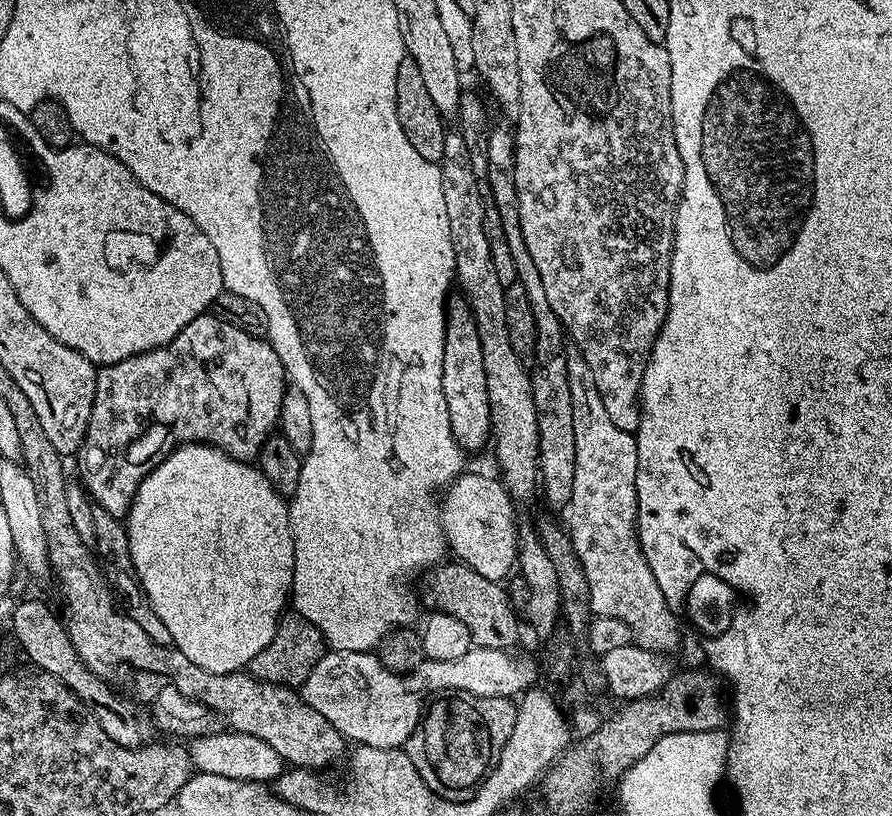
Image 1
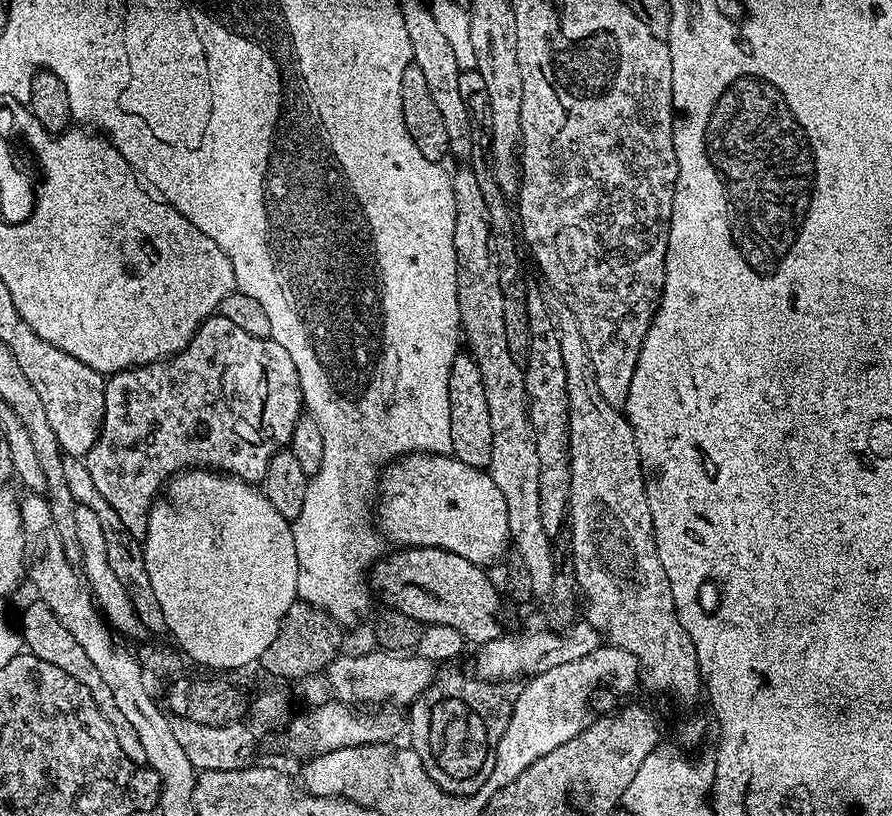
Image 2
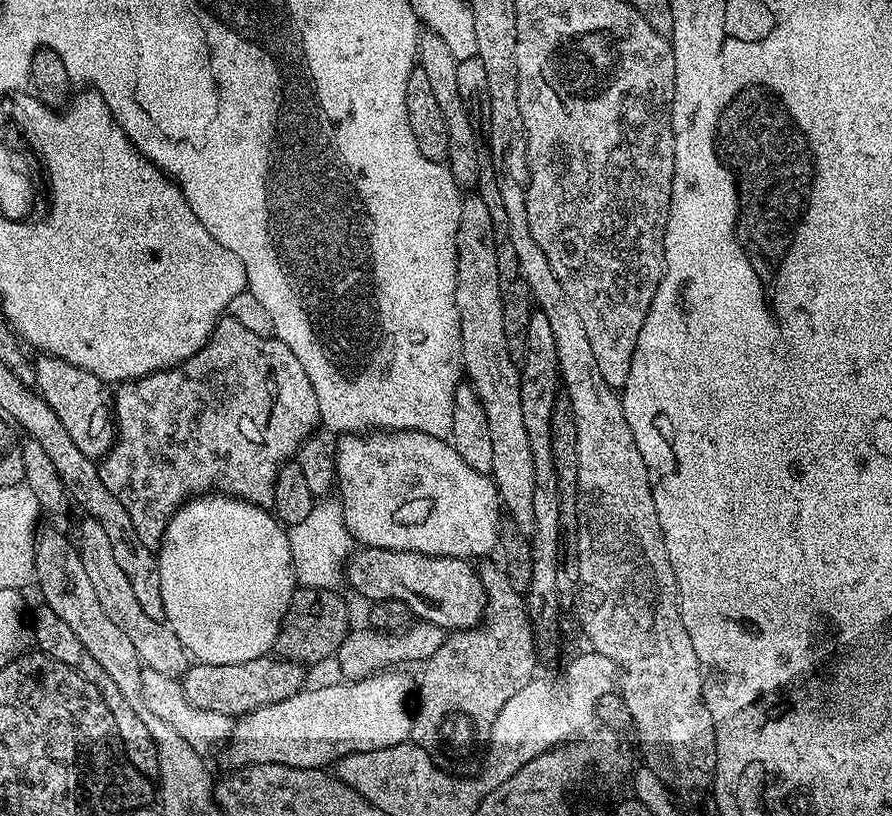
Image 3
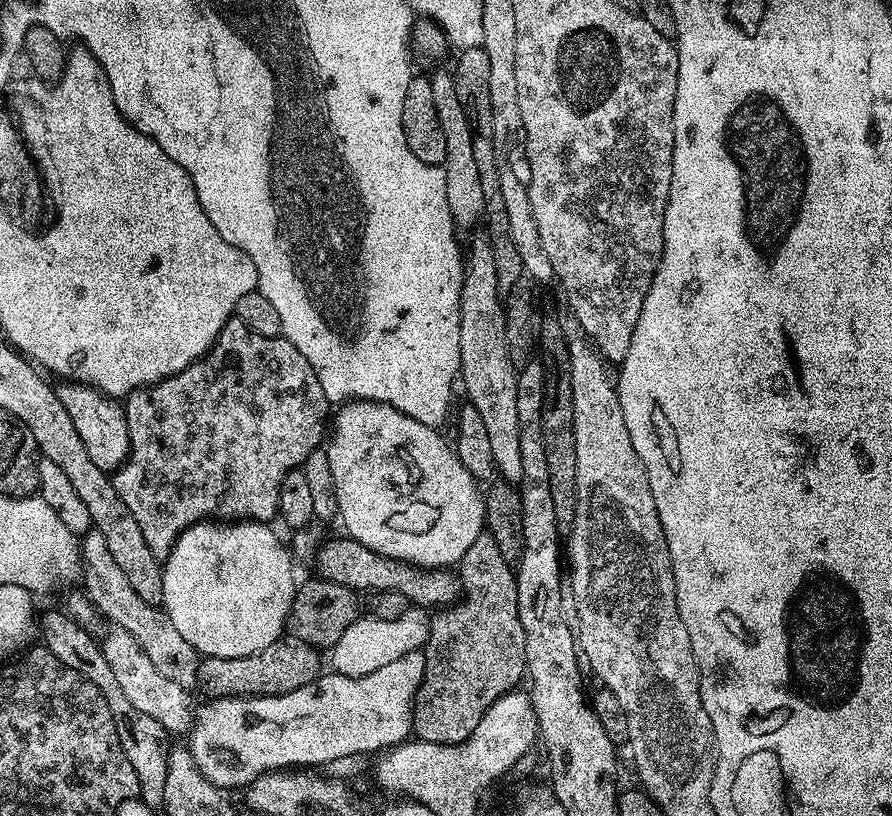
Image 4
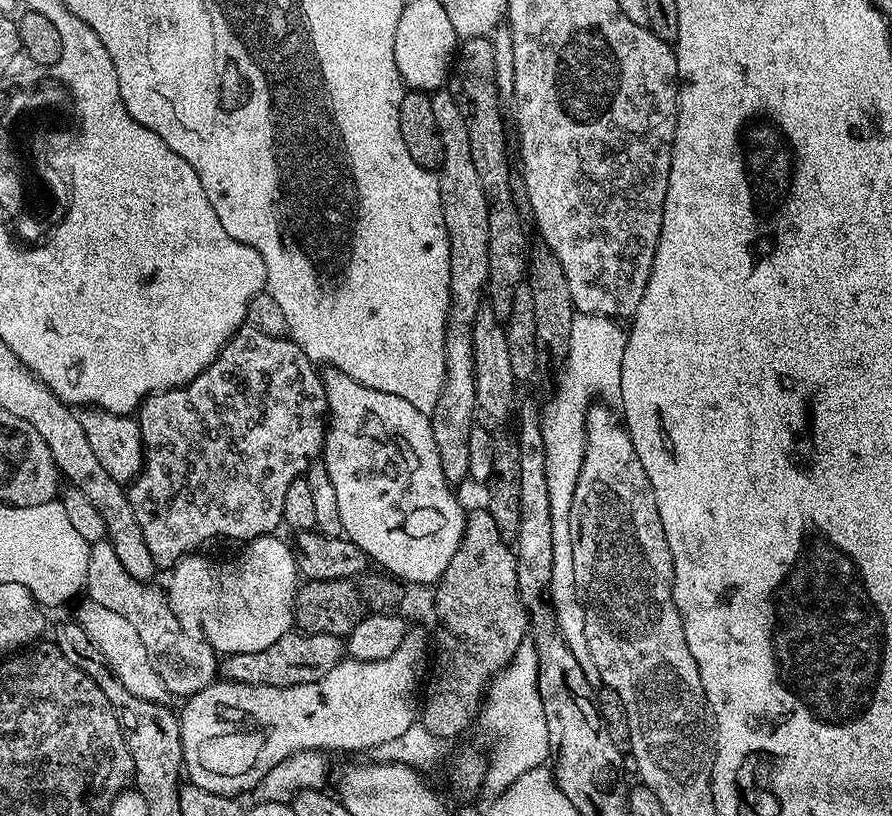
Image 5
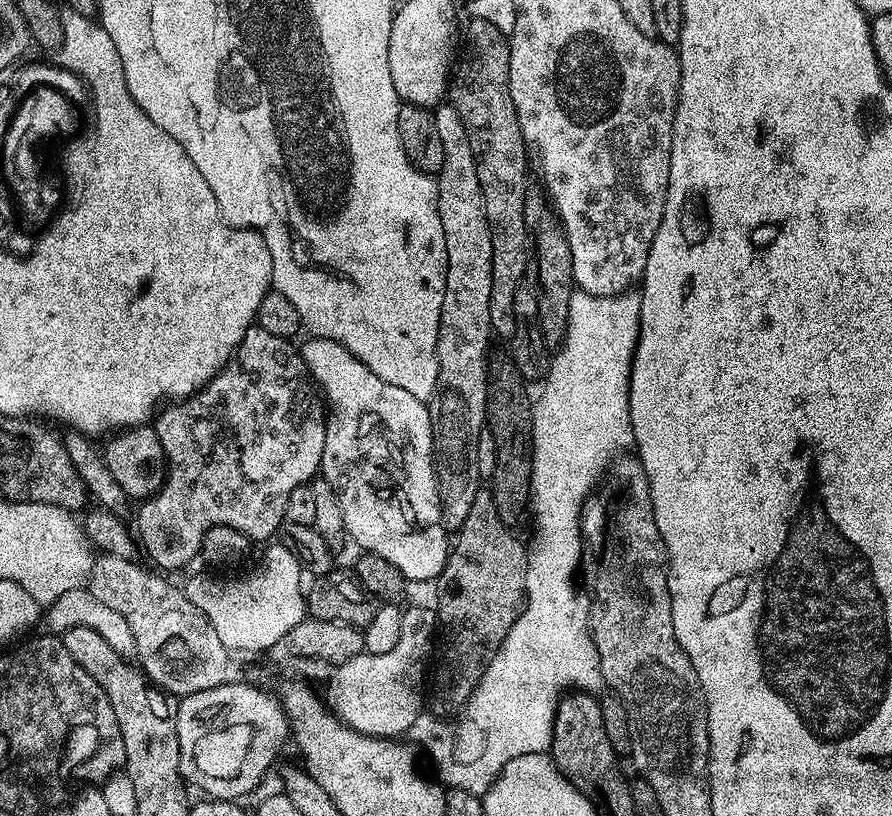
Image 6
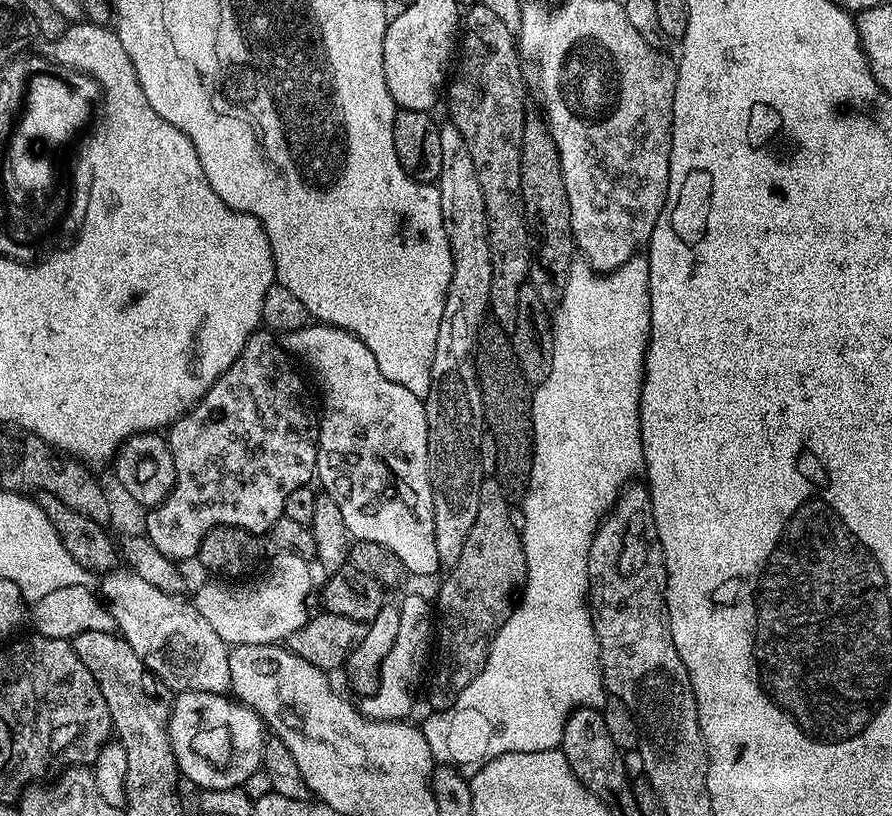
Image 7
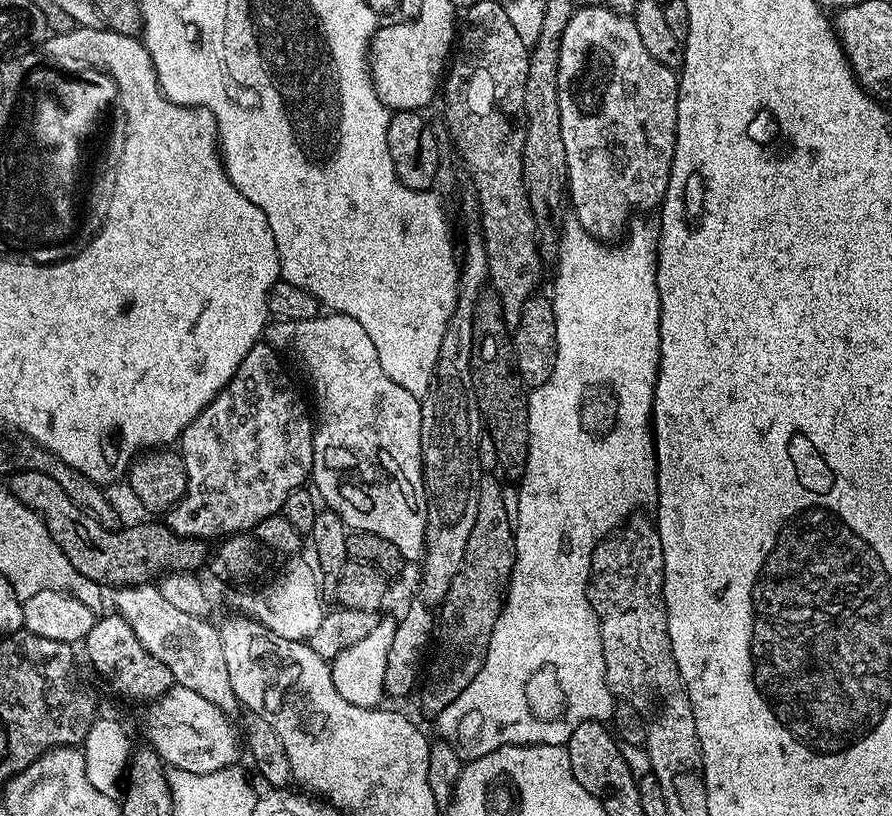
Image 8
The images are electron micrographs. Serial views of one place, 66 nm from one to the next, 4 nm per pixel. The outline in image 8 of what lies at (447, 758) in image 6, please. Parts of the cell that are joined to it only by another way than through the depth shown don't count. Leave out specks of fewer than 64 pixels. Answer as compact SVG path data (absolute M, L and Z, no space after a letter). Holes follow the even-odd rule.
M574 218L565 219L560 234L556 285L550 293L556 319L556 357L550 378L542 382L542 386L531 389L528 397L528 457L524 477L518 481L518 510L514 517L516 561L512 567L512 576L508 580L504 608L500 611L498 622L494 622L494 634L490 634L490 646L486 650L486 662L482 662L482 670L474 674L474 682L470 682L470 686L466 686L466 690L462 690L462 694L458 694L458 698L454 698L454 702L450 702L450 706L446 706L446 710L442 710L434 720L434 724L440 727L439 735L457 752L468 758L490 754L490 750L498 750L507 744L567 745L570 734L574 734L574 730L582 722L608 722L612 719L616 700L606 682L600 619L594 614L592 604L588 600L592 555L610 533L615 532L637 510L643 509L640 508L643 504L648 505L648 508L655 507L656 504L656 443L652 441L652 402L660 361L660 299L656 285L658 232L653 225L651 228L648 224L635 224L627 229L619 246L597 240Z

